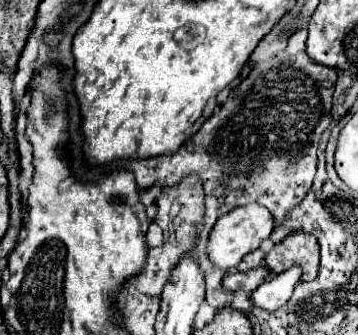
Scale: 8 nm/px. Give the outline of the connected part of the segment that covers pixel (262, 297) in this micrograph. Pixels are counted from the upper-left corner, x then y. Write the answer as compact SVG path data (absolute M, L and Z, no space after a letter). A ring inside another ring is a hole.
M292 267L280 275L272 275L252 293L252 303L264 311L276 311L290 299L296 283L300 279L300 267Z

